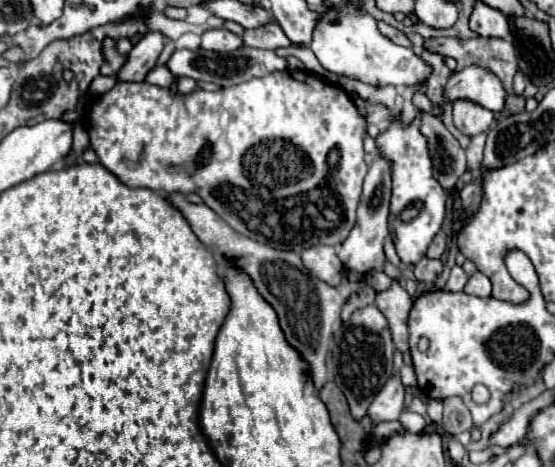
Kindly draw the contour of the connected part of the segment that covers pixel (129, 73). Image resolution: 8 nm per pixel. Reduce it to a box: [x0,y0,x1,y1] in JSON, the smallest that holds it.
[116,32,164,82]

